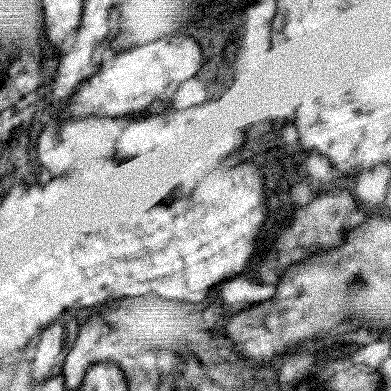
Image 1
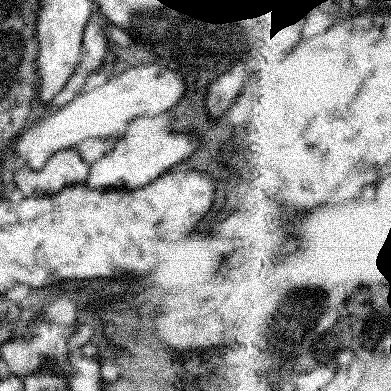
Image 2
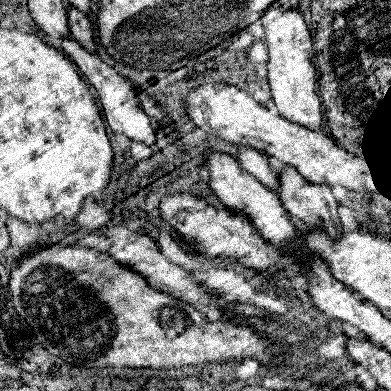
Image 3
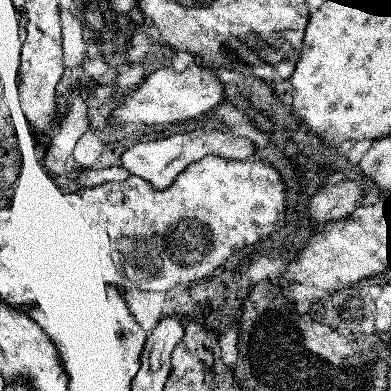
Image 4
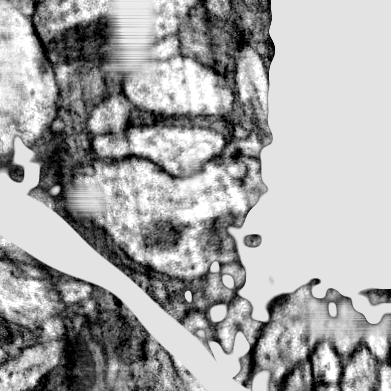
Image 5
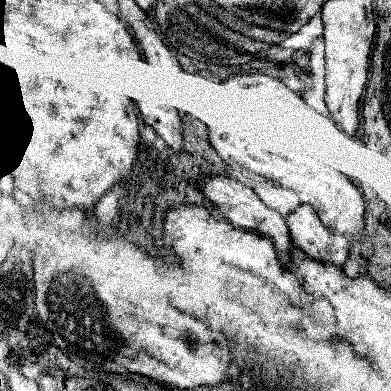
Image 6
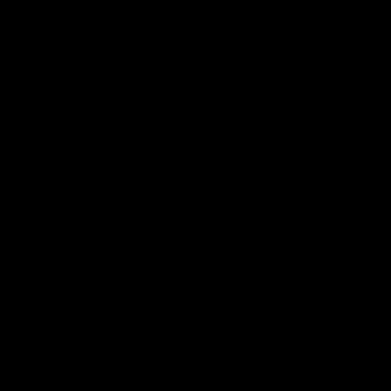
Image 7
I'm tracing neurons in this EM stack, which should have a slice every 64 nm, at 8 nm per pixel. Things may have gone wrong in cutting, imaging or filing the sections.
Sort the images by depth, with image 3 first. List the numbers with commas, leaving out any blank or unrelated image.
3, 6, 2, 1, 5, 4

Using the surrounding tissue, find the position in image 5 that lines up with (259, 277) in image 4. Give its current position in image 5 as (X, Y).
(76, 293)

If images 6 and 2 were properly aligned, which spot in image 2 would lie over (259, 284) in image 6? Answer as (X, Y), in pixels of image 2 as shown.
(100, 246)

